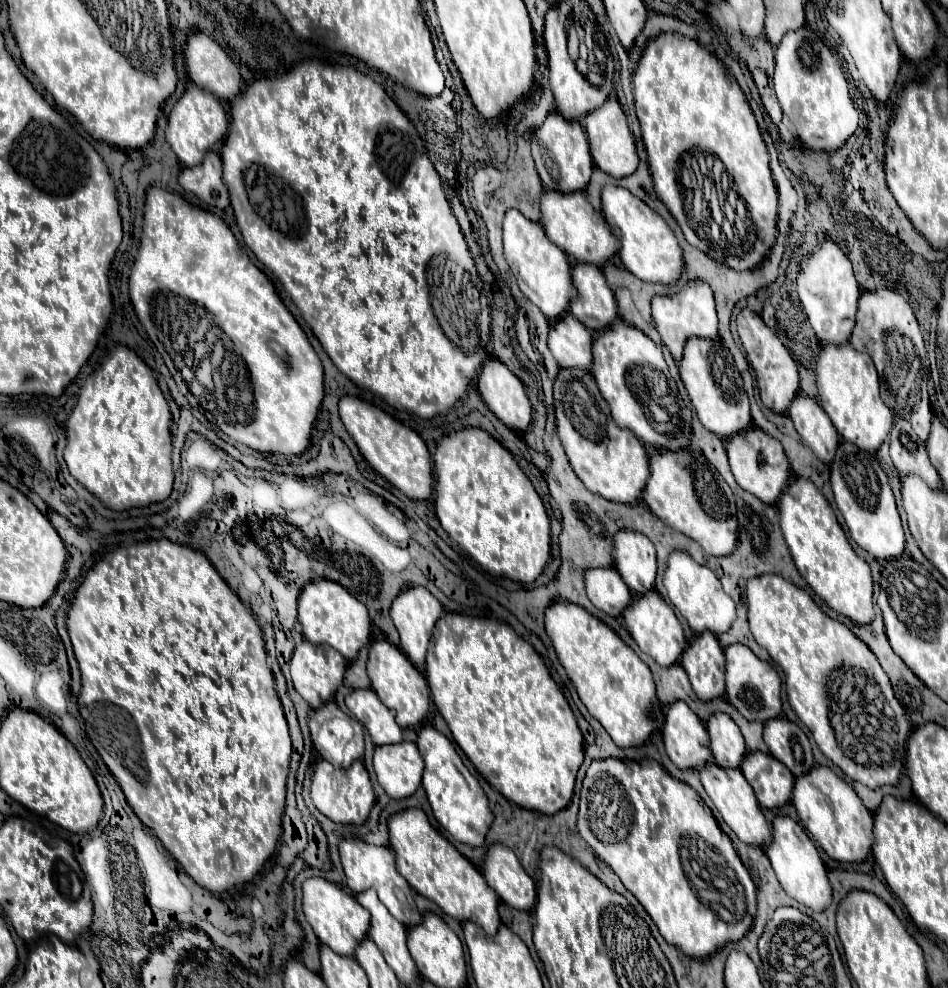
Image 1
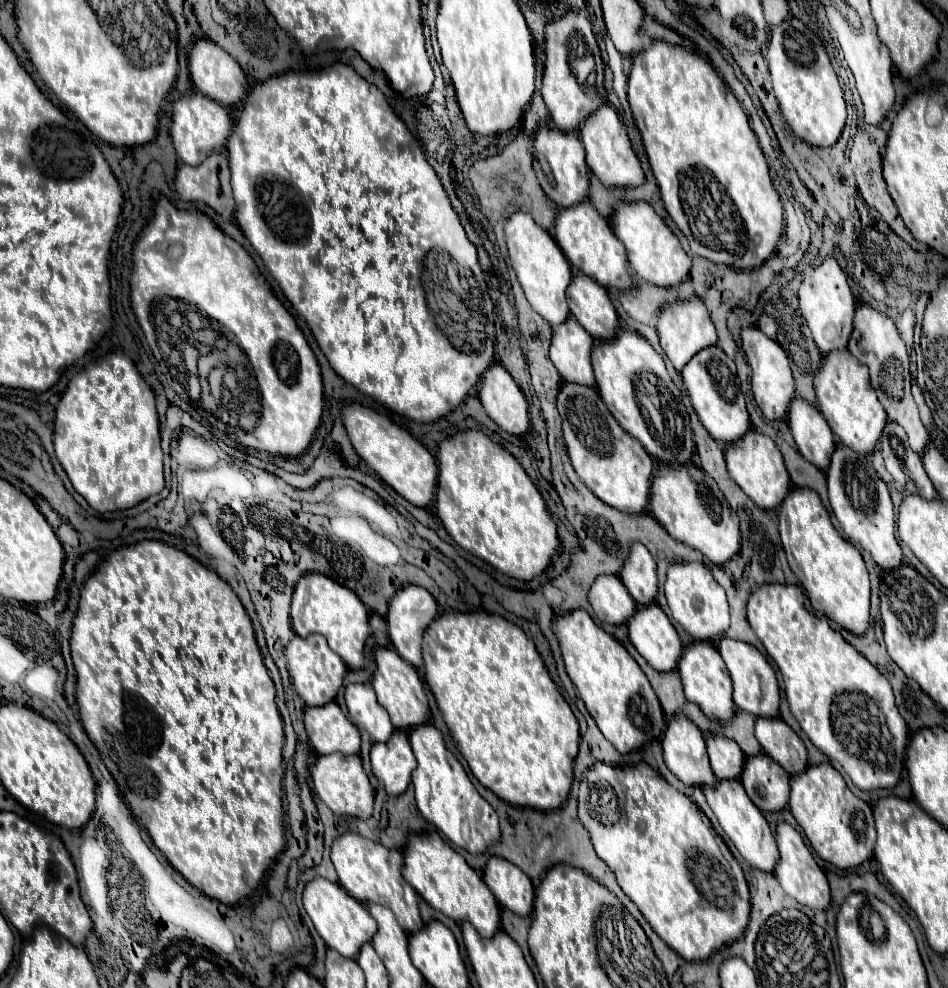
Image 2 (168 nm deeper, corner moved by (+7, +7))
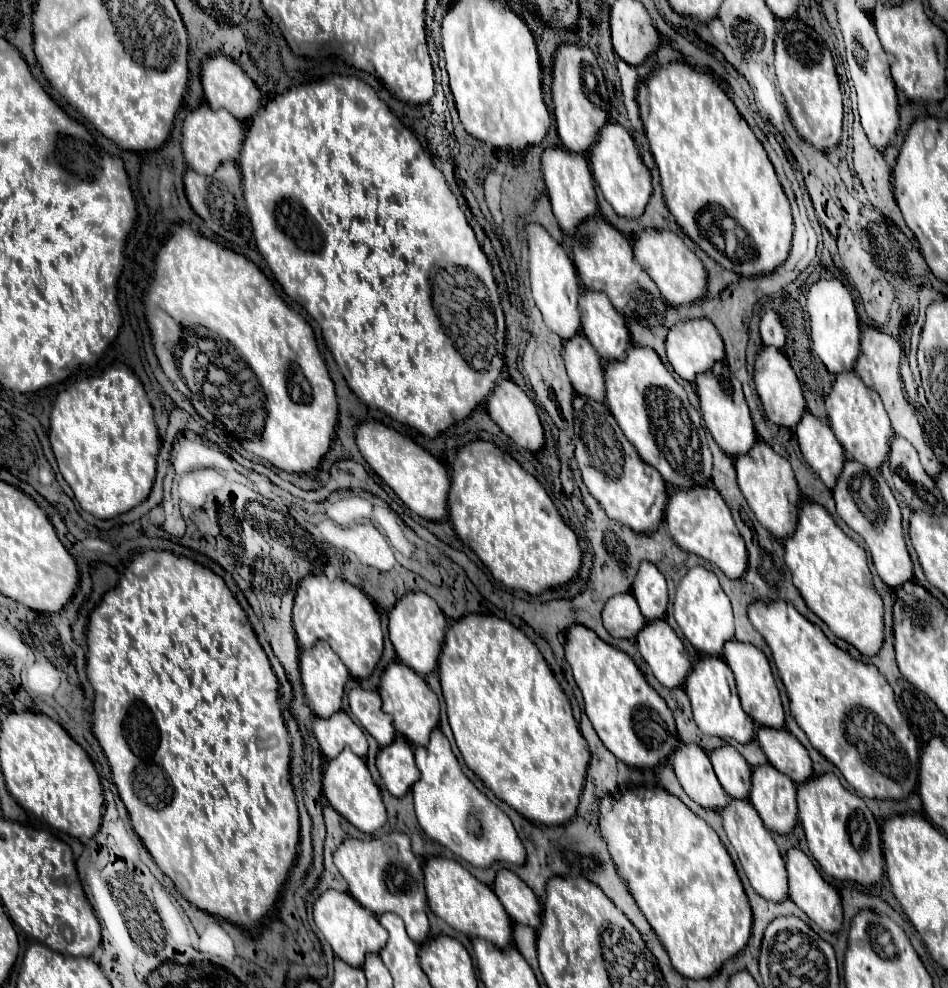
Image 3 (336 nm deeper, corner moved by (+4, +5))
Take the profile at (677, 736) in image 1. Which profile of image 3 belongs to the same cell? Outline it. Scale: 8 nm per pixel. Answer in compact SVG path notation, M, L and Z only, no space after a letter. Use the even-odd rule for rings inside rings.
M680 744L680 748L676 748L674 756L670 758L670 764L684 792L698 806L718 812L730 802L728 794L720 788L708 754L696 744Z

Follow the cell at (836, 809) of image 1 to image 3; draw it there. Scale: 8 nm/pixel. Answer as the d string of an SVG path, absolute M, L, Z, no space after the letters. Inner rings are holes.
M836 774L814 776L798 786L798 814L804 828L808 848L812 858L820 864L826 876L844 882L856 882L862 886L876 884L884 874L884 858L880 846L880 828L868 810L866 802L856 794L848 792ZM856 818L856 840L858 846L850 842L850 822Z

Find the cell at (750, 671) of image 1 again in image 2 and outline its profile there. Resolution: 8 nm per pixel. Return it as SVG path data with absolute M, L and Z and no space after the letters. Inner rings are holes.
M721 638L719 652L721 652L721 656L727 664L727 670L731 674L731 680L733 680L735 706L753 716L763 716L763 718L779 716L779 686L777 686L775 670L765 660L765 656L757 648L737 642L737 640L729 640L729 638Z

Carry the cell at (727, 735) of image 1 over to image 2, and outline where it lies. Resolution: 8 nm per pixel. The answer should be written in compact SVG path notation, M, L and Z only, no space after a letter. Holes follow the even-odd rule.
M707 734L707 752L711 760L711 768L719 780L723 778L739 778L745 762L743 750L731 738L723 734Z

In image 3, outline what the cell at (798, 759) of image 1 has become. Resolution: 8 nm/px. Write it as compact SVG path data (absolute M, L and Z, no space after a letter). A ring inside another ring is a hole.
M762 726L758 728L756 738L770 764L792 778L794 784L802 784L812 778L812 760L808 756L808 750L788 730Z

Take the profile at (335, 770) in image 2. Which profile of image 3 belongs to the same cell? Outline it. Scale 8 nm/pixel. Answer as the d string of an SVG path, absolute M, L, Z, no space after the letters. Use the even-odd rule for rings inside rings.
M350 750L342 752L338 758L330 760L330 764L324 770L324 780L322 780L322 790L330 806L340 812L348 822L352 822L358 830L364 834L374 834L380 830L386 822L386 806L380 796L380 788L370 776L370 770L364 762L364 758L358 758Z

